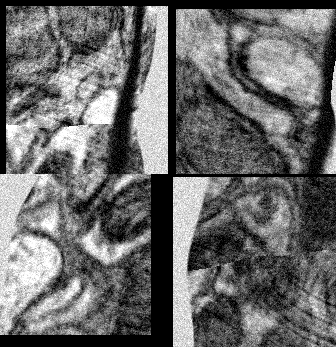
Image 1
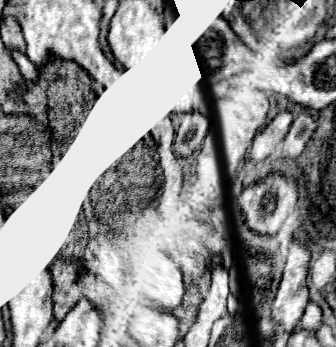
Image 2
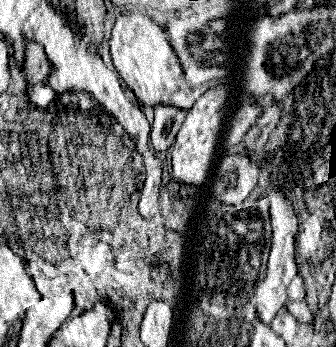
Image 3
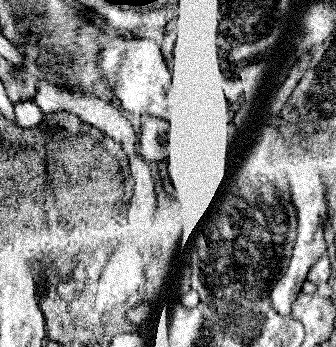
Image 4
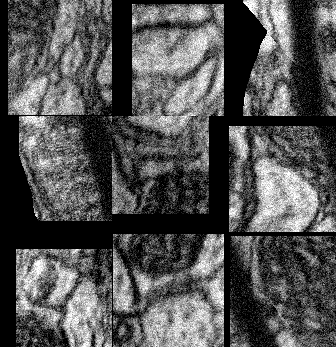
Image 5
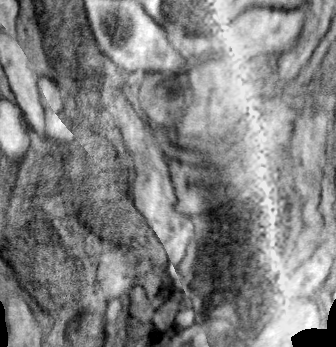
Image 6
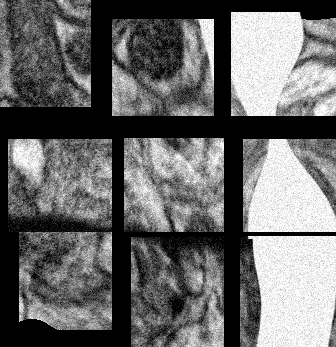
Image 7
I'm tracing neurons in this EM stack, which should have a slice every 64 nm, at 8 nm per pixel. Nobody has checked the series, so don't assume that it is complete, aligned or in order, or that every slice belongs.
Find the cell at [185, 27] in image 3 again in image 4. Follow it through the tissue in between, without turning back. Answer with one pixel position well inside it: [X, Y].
[242, 14]

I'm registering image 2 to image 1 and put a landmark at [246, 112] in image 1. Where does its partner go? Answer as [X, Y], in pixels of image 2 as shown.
[100, 79]

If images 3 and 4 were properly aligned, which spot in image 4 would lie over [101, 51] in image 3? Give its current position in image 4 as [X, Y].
[89, 71]

